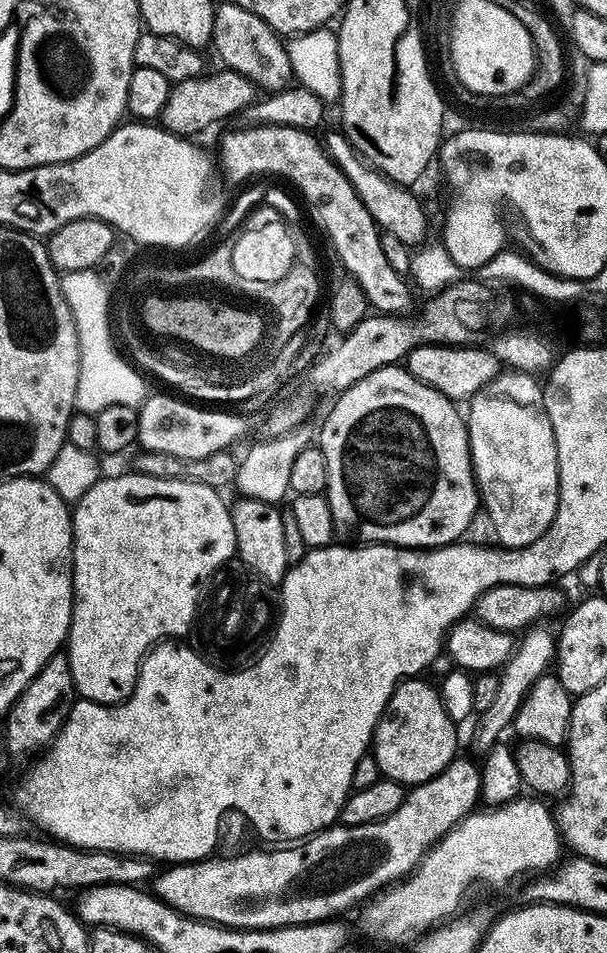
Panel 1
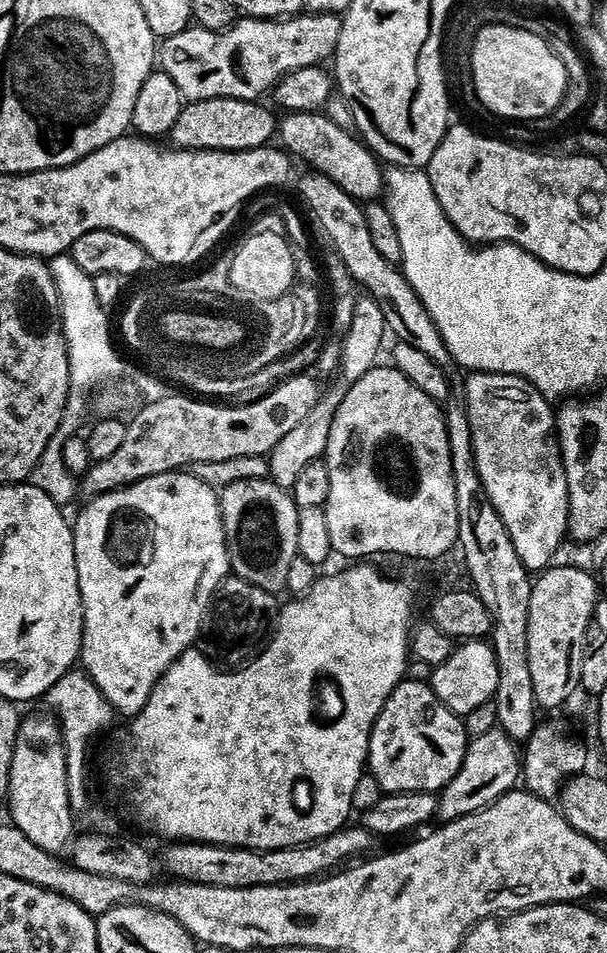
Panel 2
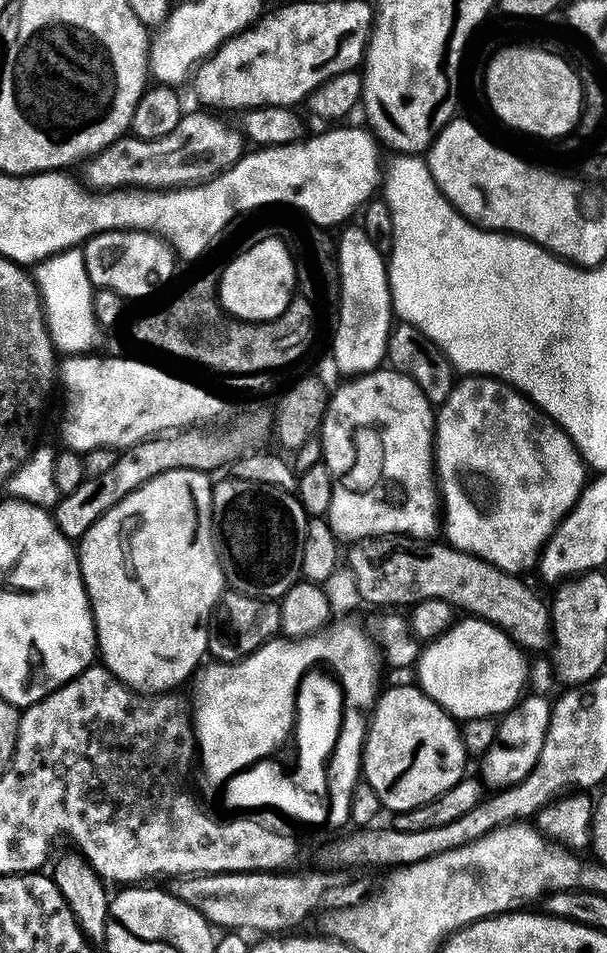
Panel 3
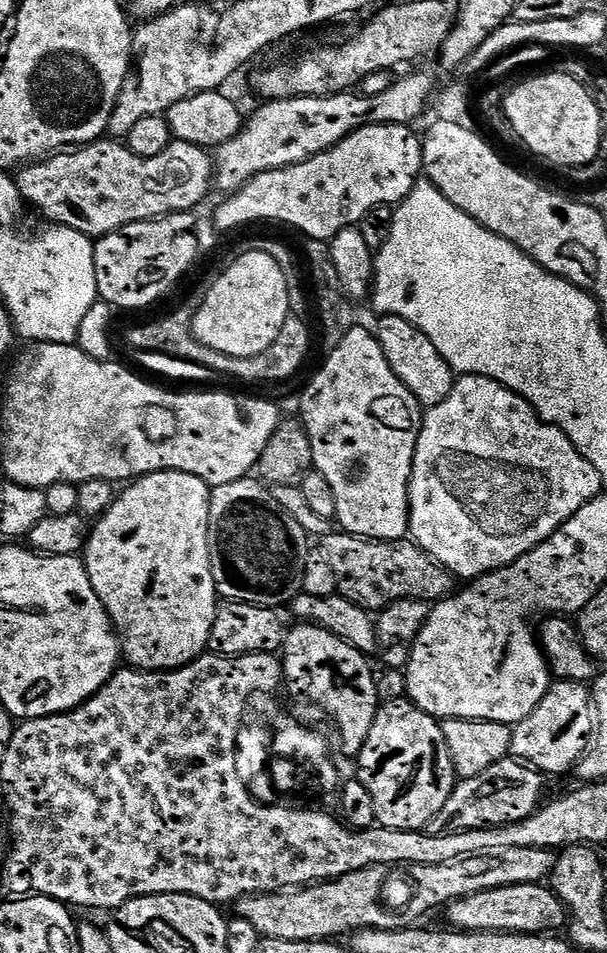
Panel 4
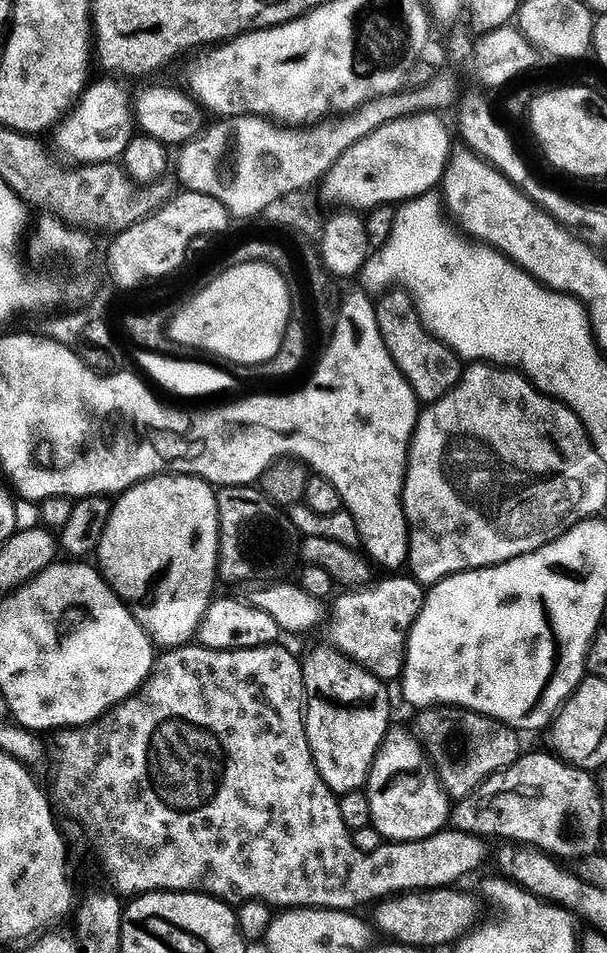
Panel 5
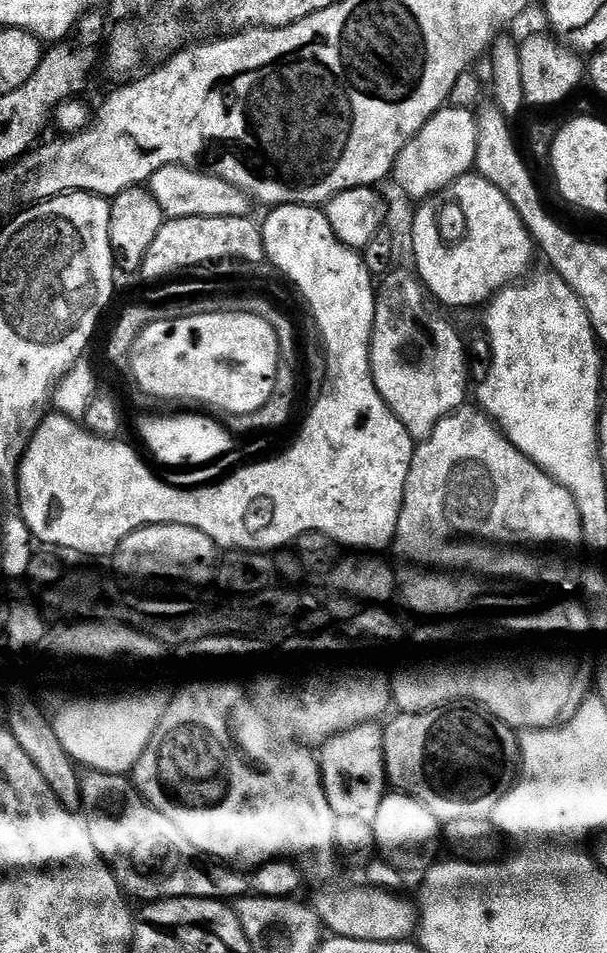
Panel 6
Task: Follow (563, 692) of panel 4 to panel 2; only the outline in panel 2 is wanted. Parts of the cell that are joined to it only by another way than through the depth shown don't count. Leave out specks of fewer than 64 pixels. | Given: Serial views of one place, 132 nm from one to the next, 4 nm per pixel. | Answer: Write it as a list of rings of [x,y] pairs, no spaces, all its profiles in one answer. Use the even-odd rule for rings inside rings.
[[[493,730],[475,737],[468,745],[468,753],[464,759],[462,770],[439,793],[441,821],[460,820],[483,808],[489,808],[496,800],[500,800],[507,792],[517,787],[522,776],[522,756],[518,751],[517,741],[511,740],[505,732]]]

